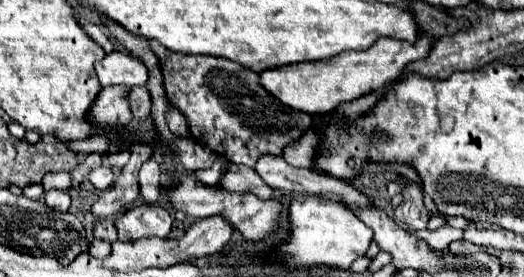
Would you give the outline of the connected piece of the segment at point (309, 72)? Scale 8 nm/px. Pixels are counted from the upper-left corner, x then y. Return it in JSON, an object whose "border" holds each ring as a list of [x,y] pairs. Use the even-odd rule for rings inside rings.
{"border":[[[420,36],[420,42],[416,44],[400,42],[394,38],[380,38],[376,46],[362,52],[344,52],[324,62],[294,63],[264,70],[260,72],[260,86],[264,86],[264,90],[278,98],[284,106],[316,116],[334,110],[342,102],[356,100],[356,96],[378,90],[384,82],[398,78],[400,70],[404,70],[408,62],[420,60],[424,54],[428,54],[428,46],[430,38],[426,36]]]}

